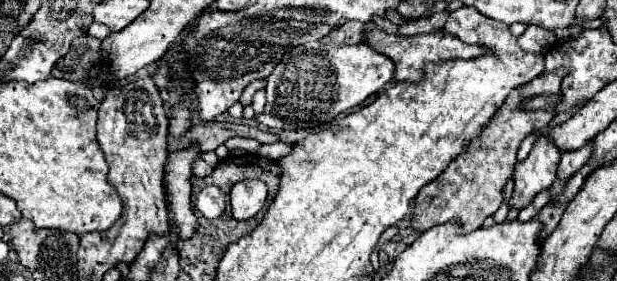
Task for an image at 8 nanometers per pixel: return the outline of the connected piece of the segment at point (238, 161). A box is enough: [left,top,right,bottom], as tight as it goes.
[200,154,280,208]

